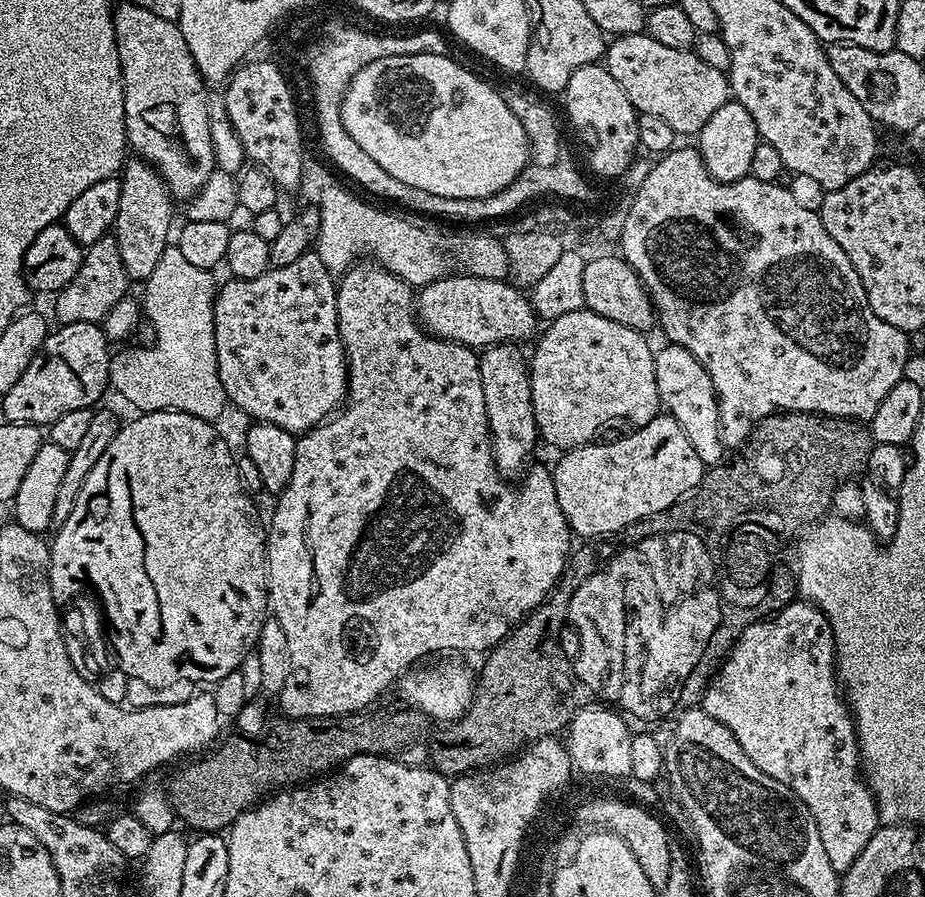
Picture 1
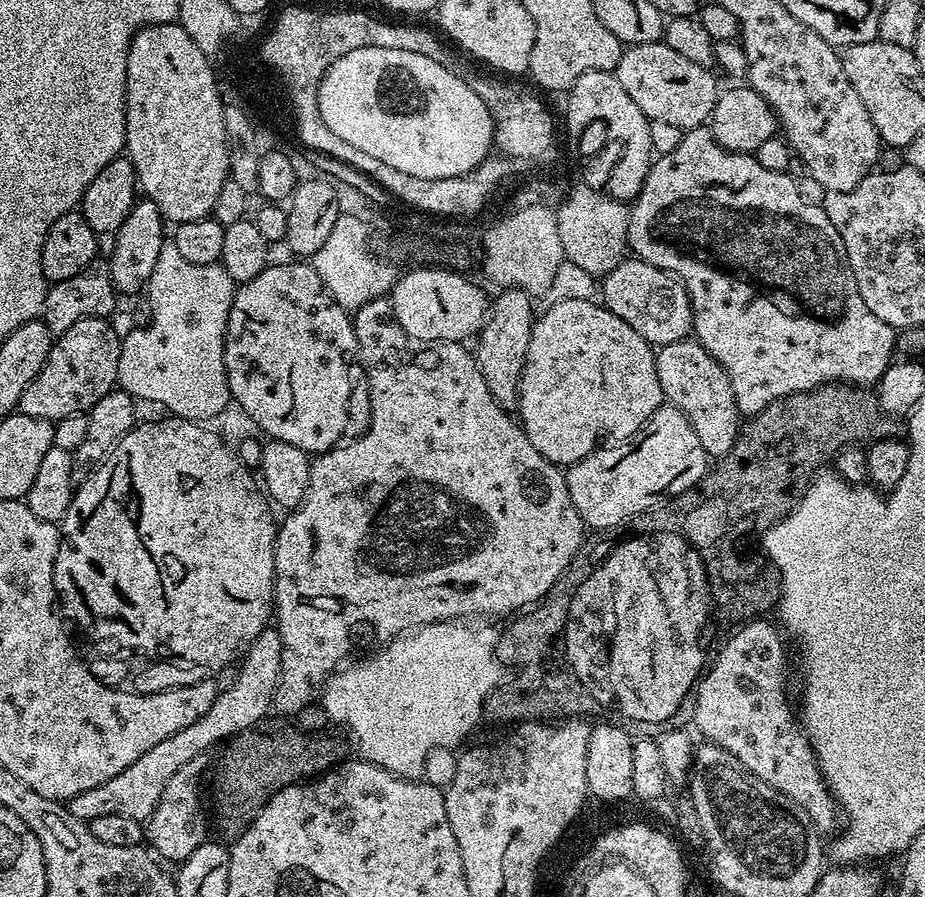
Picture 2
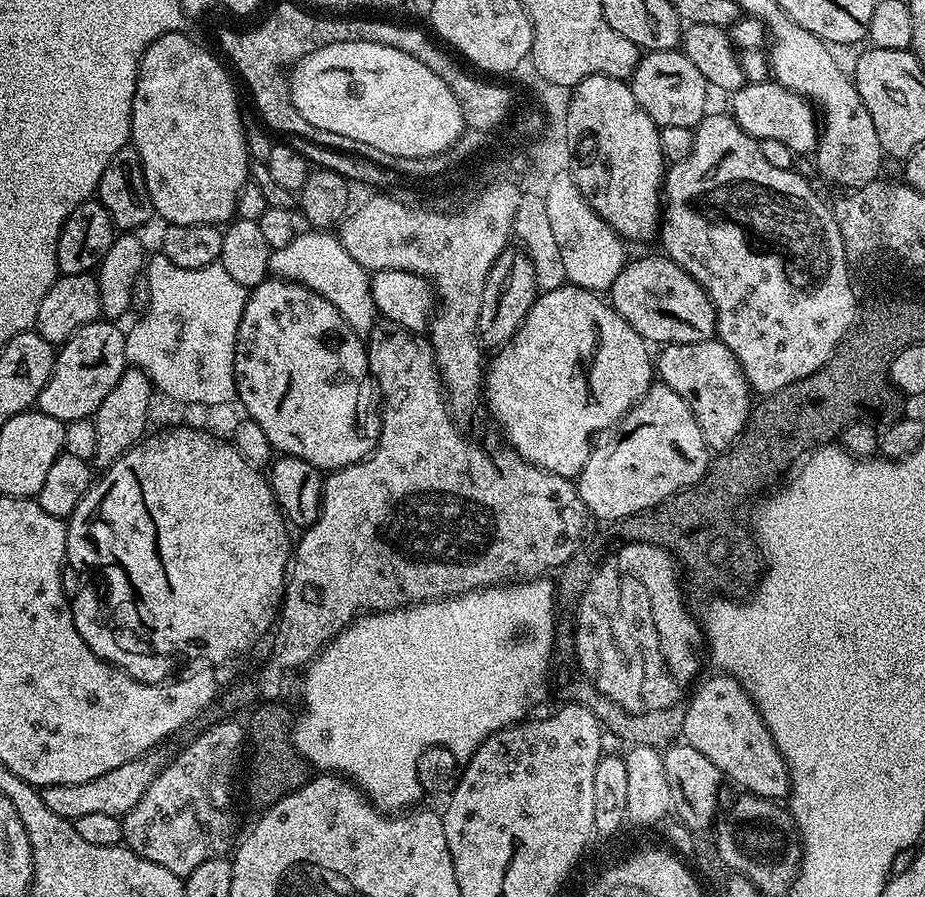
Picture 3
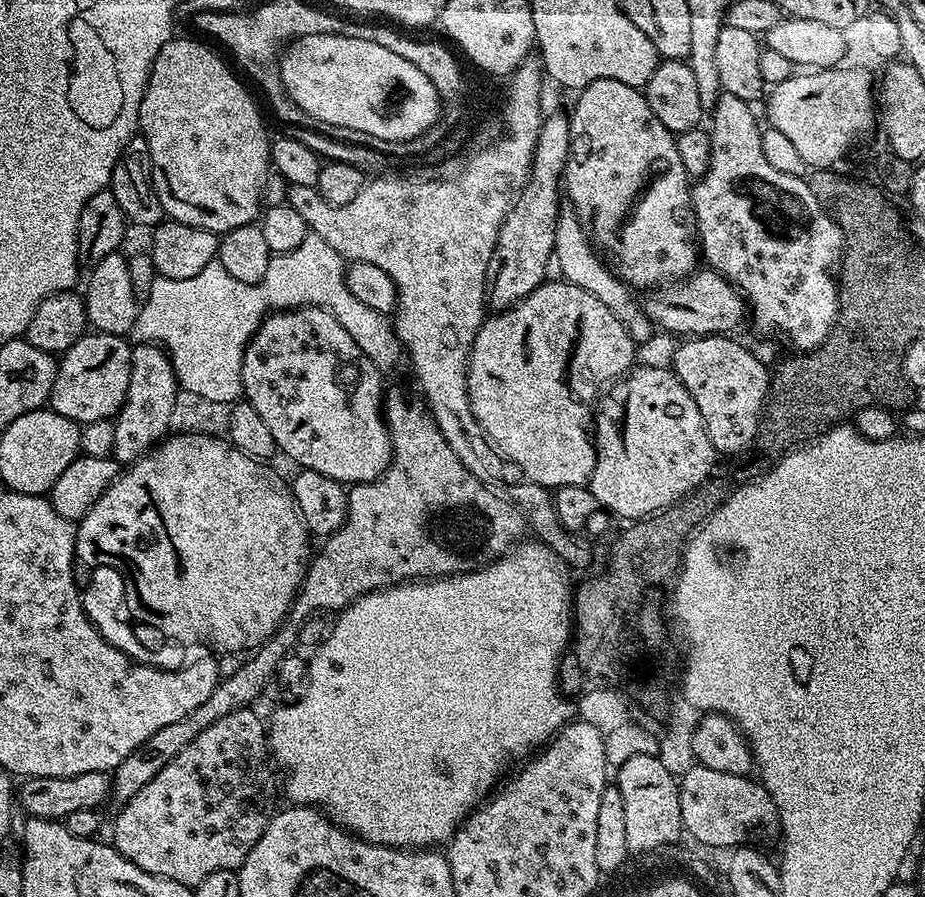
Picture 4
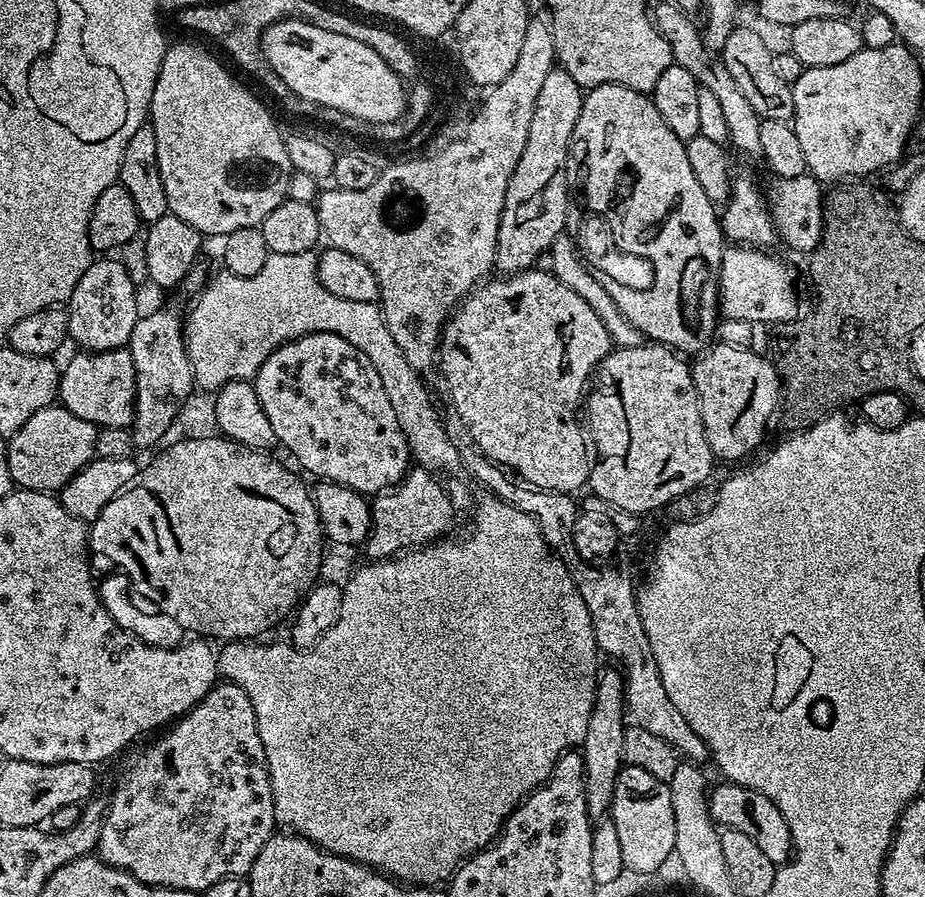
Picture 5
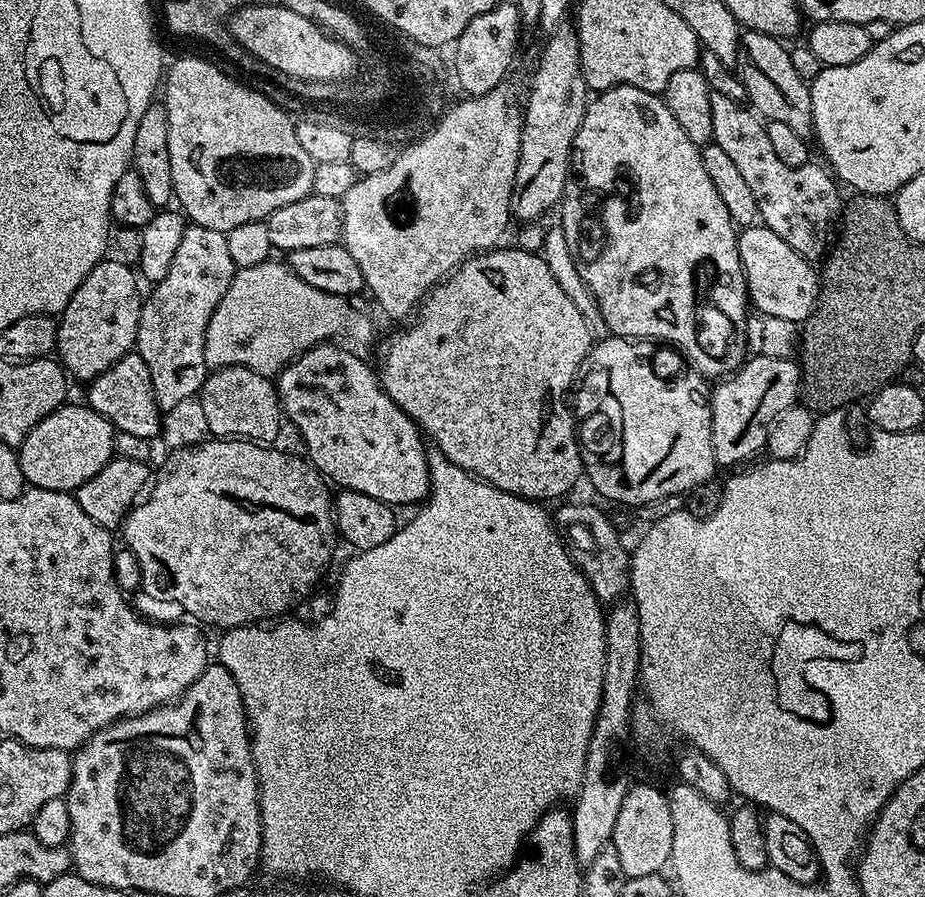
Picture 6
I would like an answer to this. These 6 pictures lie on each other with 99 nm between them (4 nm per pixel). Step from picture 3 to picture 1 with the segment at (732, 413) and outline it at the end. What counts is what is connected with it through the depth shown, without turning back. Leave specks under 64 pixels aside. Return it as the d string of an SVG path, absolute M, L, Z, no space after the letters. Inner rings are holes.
M669 343L663 347L657 347L654 352L654 378L663 411L682 426L700 461L705 466L715 466L725 459L726 445L720 438L720 411L714 382L710 382L710 374L706 374L702 362L690 350Z

